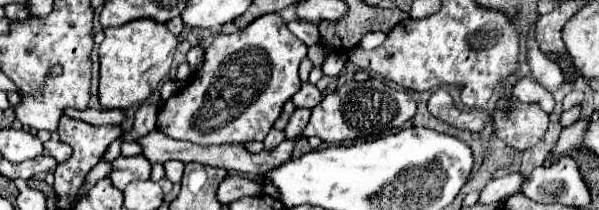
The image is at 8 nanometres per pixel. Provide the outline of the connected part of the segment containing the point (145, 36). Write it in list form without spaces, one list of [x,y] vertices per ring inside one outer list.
[[[134,19],[132,23],[104,29],[104,41],[100,45],[100,105],[102,109],[126,109],[130,105],[146,101],[154,89],[160,85],[162,77],[168,75],[172,67],[172,57],[178,47],[178,37],[164,25],[154,19]]]

